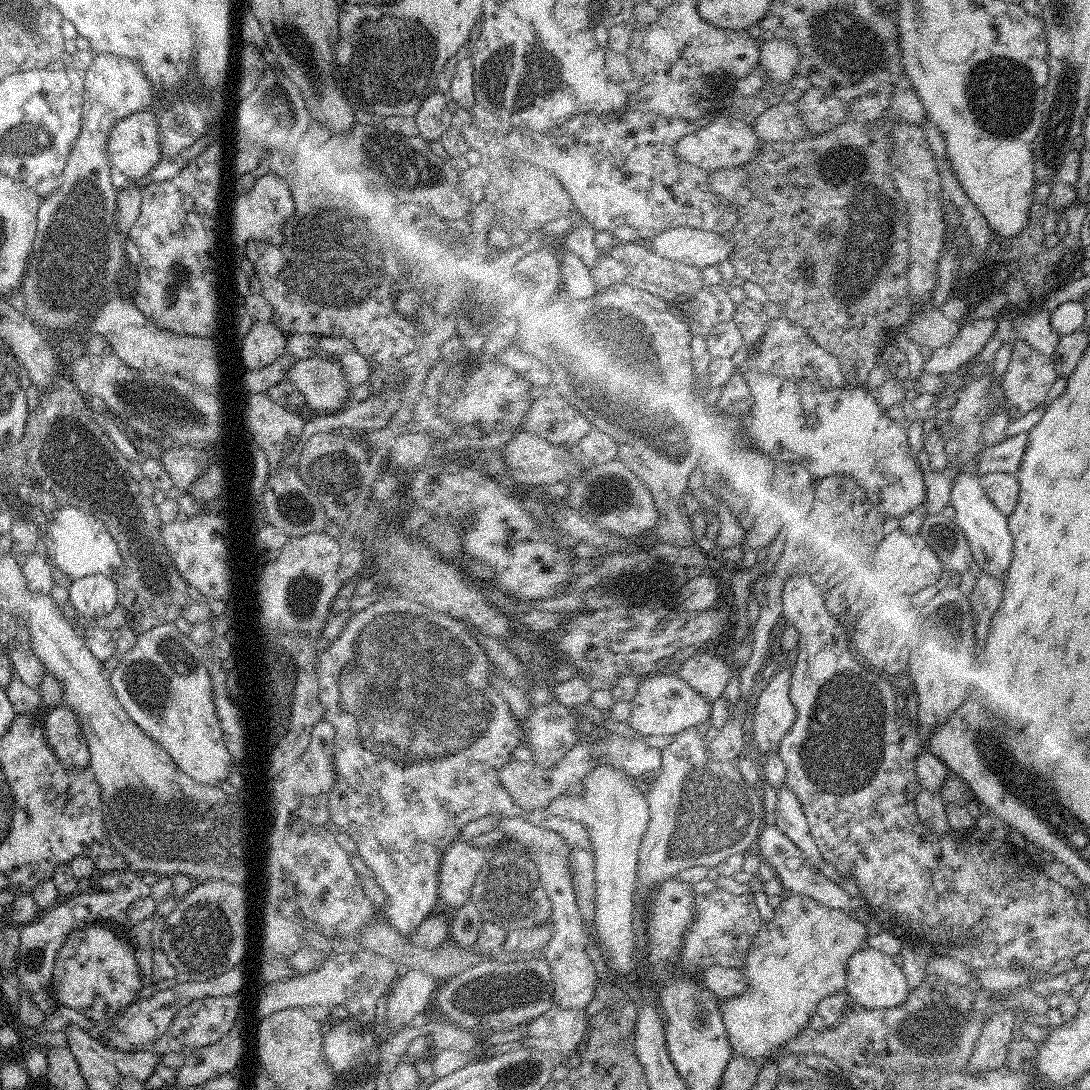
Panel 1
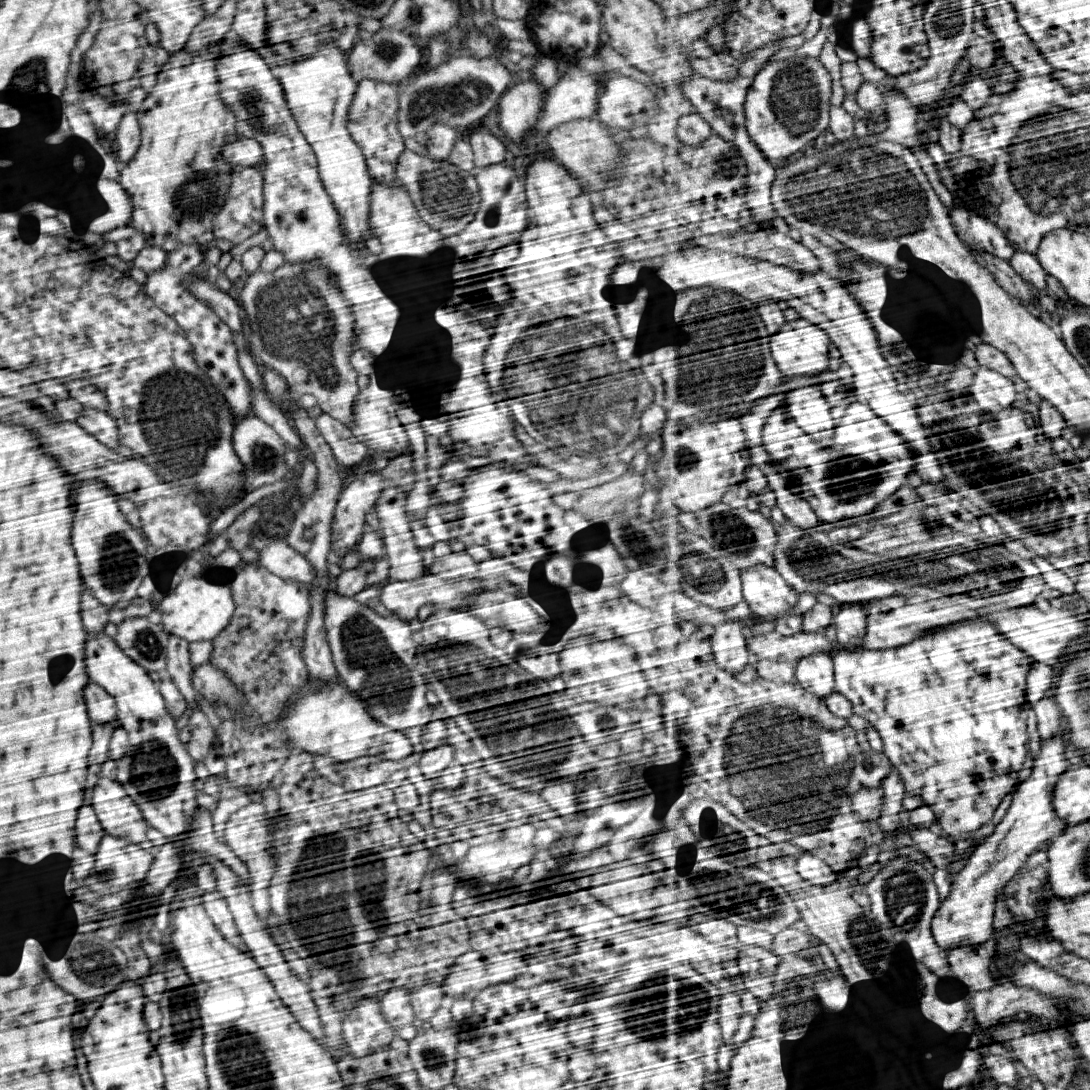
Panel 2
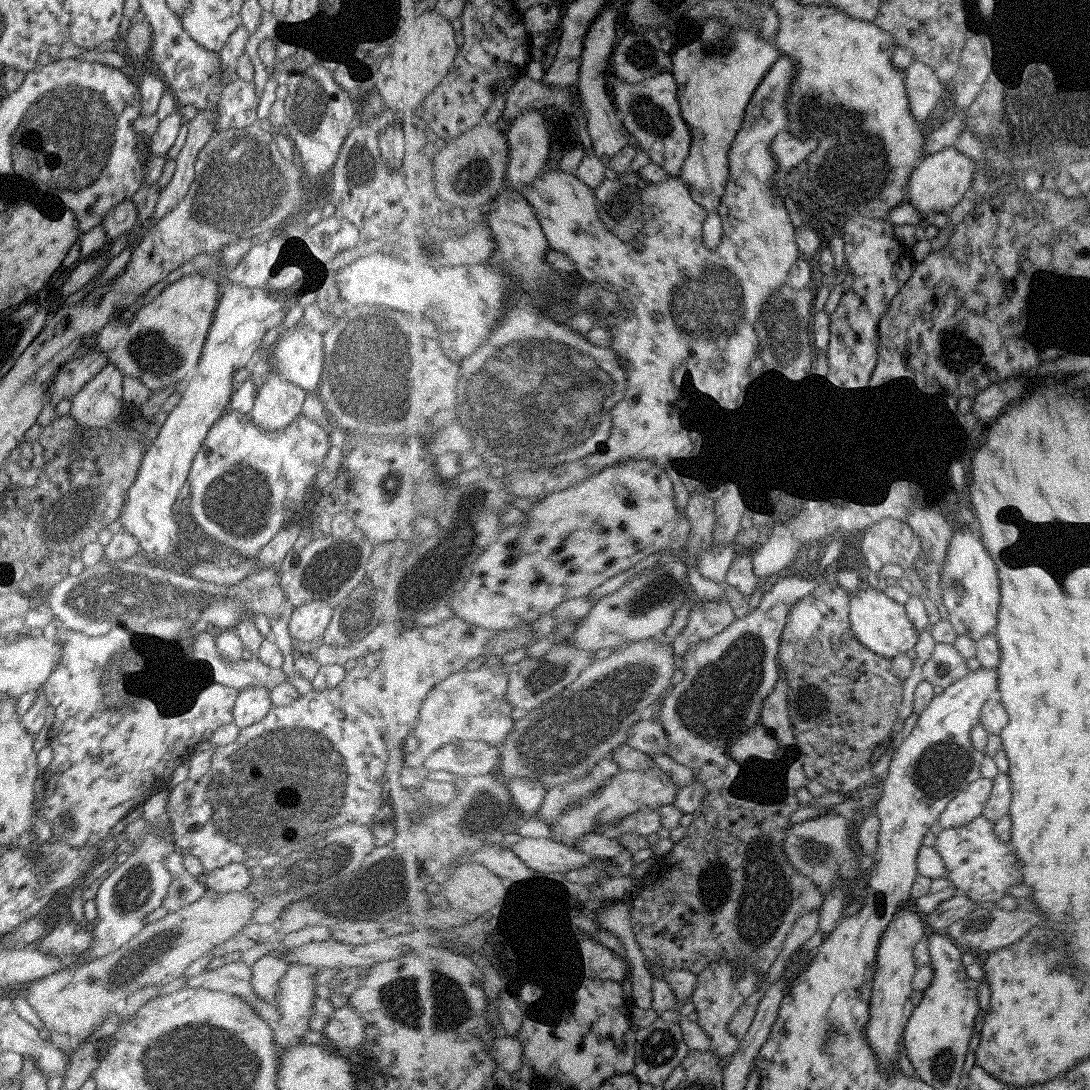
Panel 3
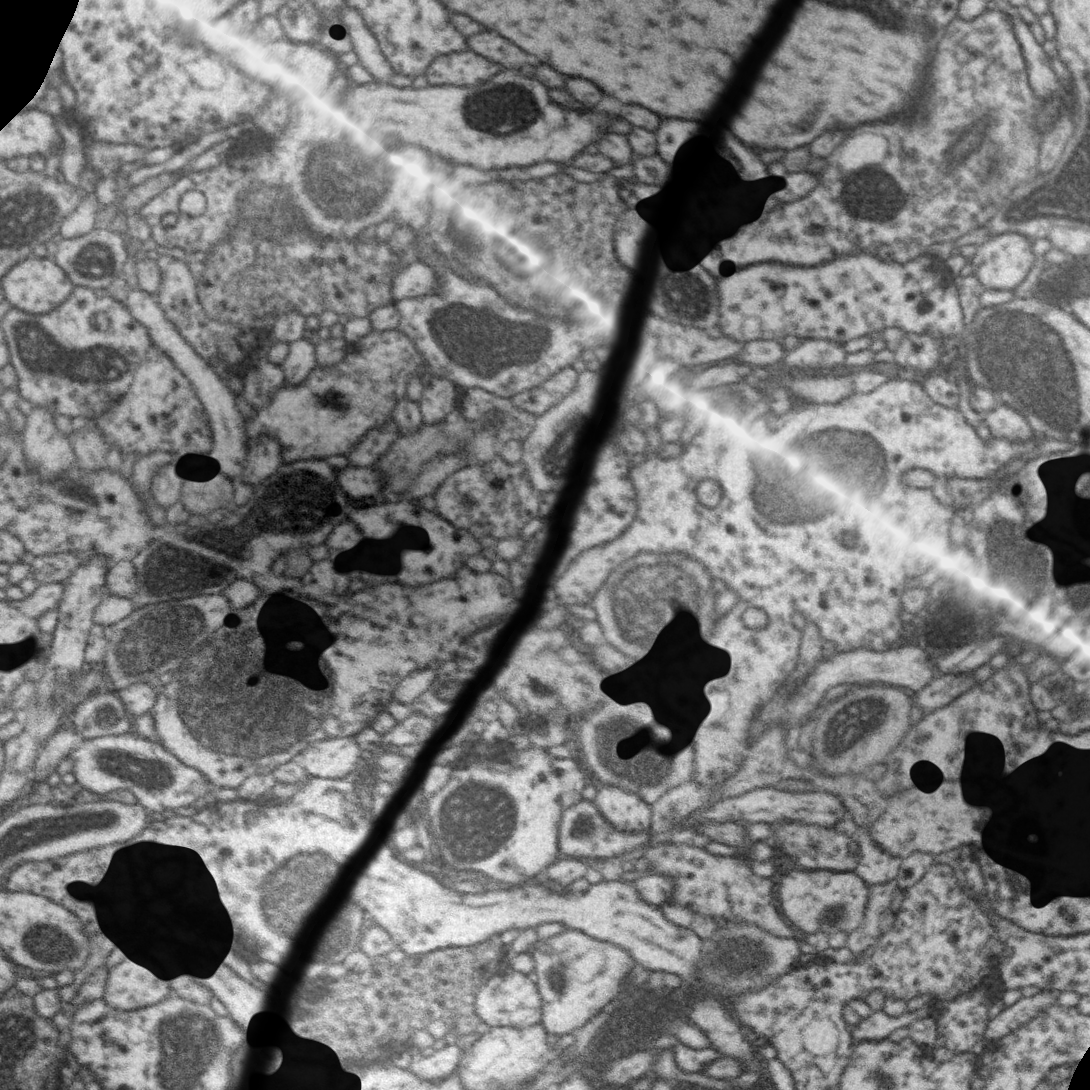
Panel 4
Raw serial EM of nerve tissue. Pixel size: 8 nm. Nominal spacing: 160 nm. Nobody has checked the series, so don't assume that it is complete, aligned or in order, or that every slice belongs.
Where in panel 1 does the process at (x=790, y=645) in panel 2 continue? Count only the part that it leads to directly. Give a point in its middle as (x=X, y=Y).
(x=320, y=377)

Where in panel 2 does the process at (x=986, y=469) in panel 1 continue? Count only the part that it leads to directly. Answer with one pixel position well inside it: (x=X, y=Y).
(x=100, y=735)

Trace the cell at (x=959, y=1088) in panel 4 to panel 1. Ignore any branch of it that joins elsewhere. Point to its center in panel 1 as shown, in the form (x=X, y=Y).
(x=94, y=974)

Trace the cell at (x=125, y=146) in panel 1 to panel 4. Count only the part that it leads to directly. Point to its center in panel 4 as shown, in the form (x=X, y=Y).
(x=139, y=982)

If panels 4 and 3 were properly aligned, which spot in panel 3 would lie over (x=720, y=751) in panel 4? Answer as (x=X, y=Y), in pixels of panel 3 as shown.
(x=405, y=291)

